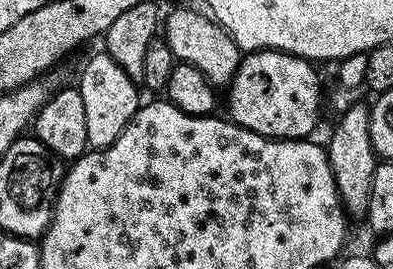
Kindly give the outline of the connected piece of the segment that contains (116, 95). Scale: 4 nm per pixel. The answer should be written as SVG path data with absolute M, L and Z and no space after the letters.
M107 52L99 53L85 64L80 82L78 81L78 89L82 92L82 101L86 108L86 140L89 147L97 150L114 144L114 140L122 136L126 124L130 124L142 105L137 83L132 82L130 76L126 76L126 72L118 68L118 64L114 64Z

